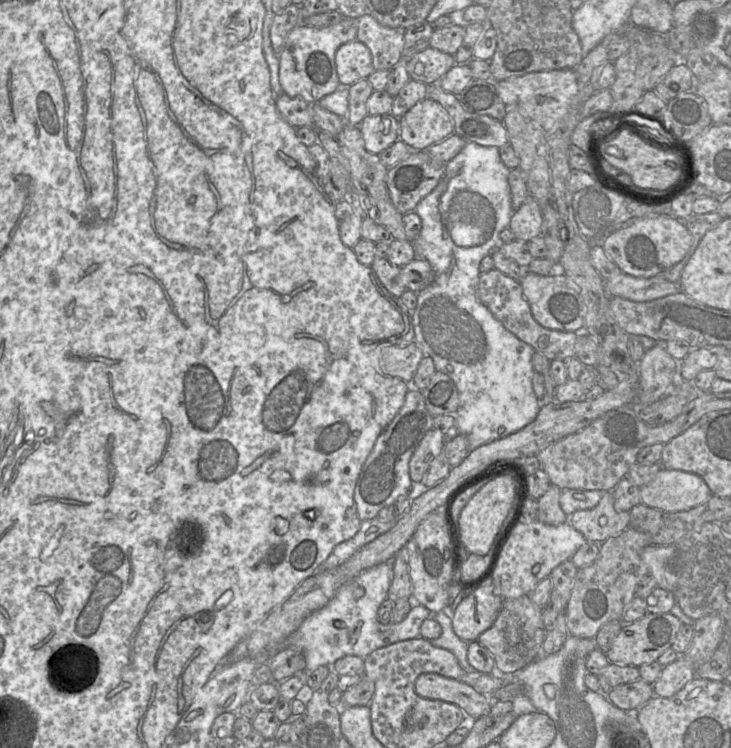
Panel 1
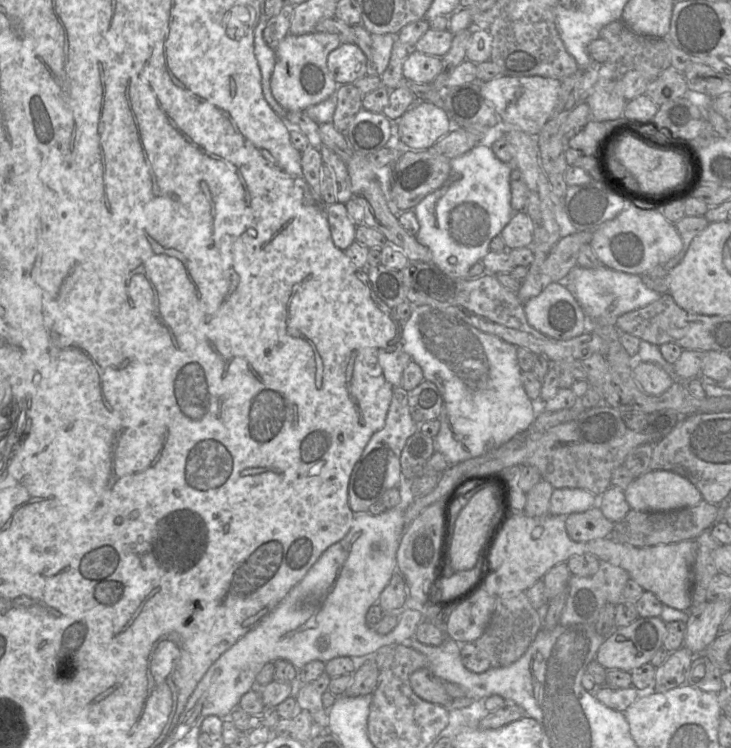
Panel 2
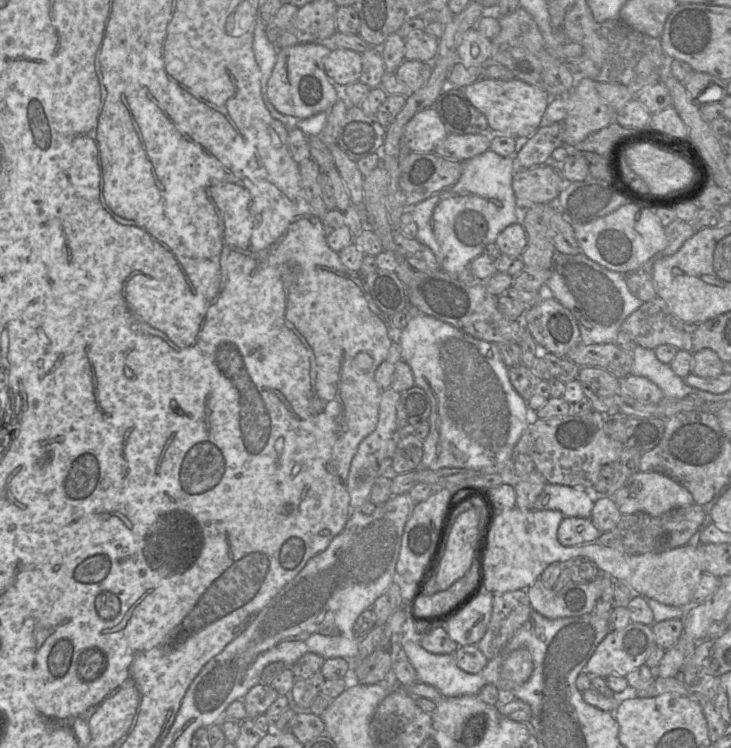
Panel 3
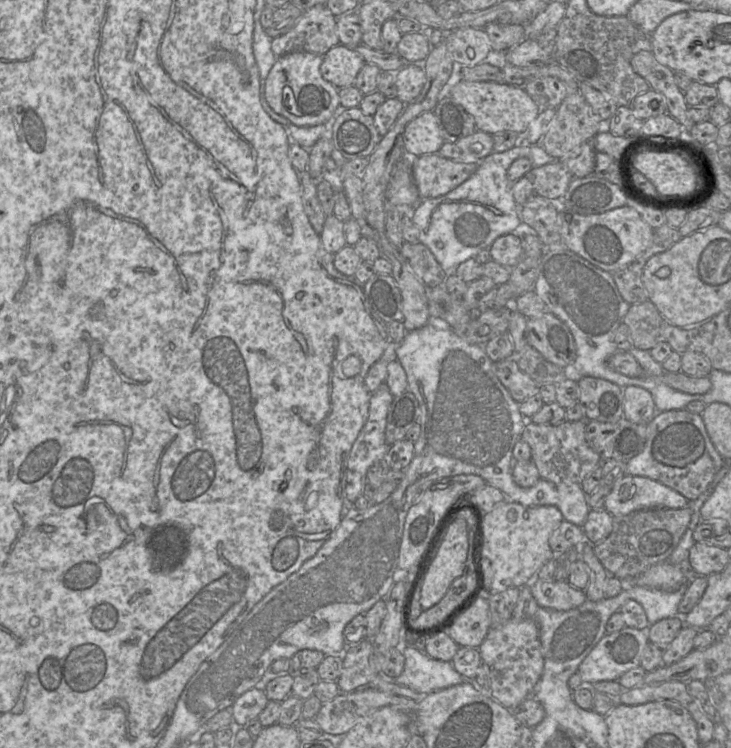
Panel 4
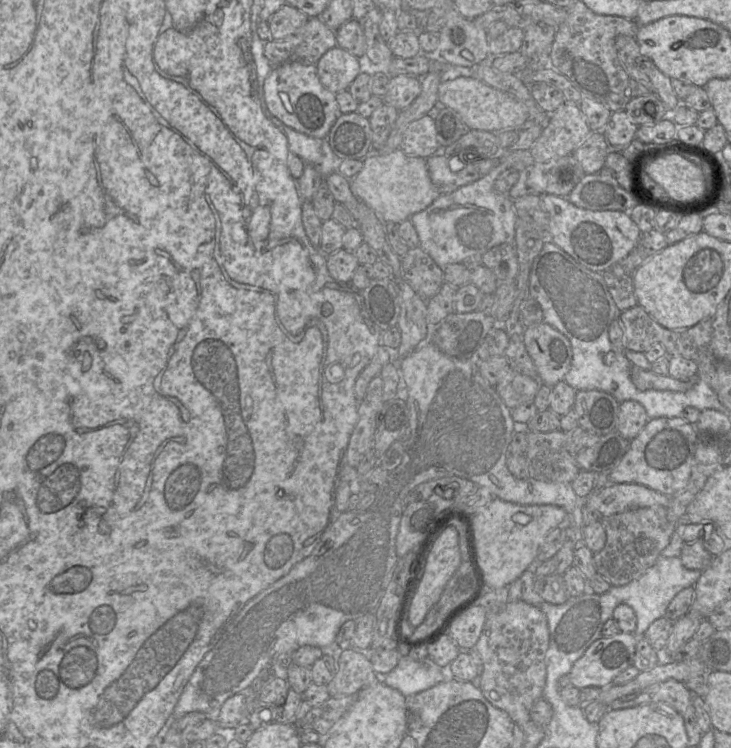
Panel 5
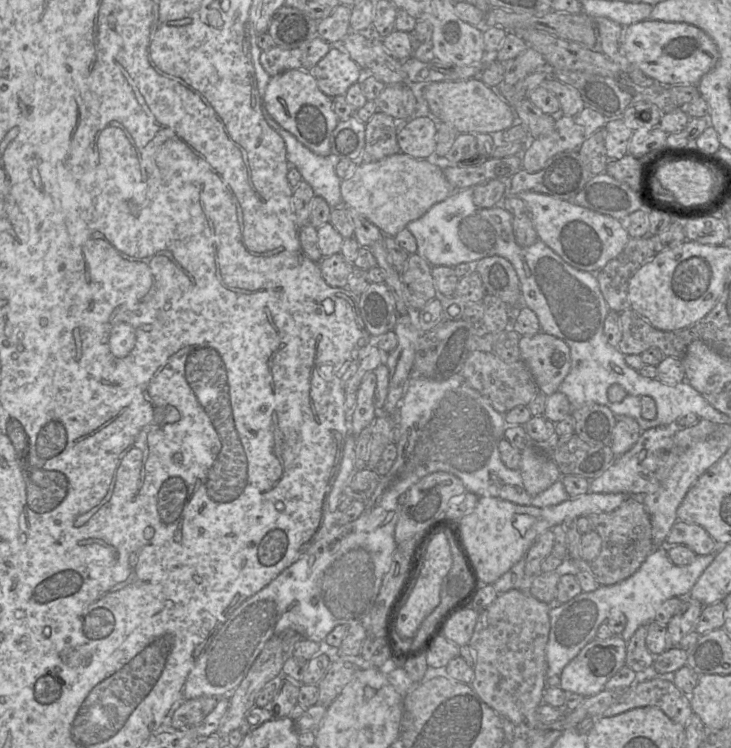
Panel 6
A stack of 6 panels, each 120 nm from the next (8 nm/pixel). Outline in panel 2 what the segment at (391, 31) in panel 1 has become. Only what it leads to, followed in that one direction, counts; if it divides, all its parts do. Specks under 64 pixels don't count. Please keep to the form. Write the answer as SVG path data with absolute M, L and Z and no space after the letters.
M362 24L353 26L353 43L357 44L367 57L367 75L381 76L388 67L397 34L379 34L368 31Z

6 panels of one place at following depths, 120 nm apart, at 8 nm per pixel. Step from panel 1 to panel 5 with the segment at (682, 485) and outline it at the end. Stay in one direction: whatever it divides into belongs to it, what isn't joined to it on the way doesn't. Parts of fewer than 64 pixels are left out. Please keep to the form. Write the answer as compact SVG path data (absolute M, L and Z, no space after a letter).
M609 483L599 491L592 491L583 501L603 516L610 516L634 508L667 507L669 496L641 484Z

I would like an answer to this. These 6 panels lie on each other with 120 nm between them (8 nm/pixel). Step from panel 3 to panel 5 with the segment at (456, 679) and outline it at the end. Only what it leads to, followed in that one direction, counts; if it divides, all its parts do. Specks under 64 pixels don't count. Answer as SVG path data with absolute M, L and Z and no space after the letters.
M428 653L428 658L424 662L417 662L409 656L400 657L397 666L391 672L386 675L378 675L378 682L398 690L405 697L410 697L435 686L445 680L446 677L451 676L447 674L446 669L432 663Z

